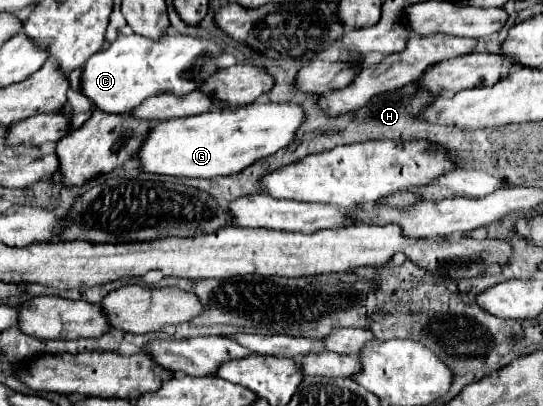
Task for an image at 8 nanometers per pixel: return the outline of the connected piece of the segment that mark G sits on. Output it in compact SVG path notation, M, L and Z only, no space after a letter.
M251 103L235 109L213 109L209 113L169 119L153 125L141 151L141 169L171 177L215 179L241 173L259 159L285 149L297 129L303 125L305 113L297 103Z

